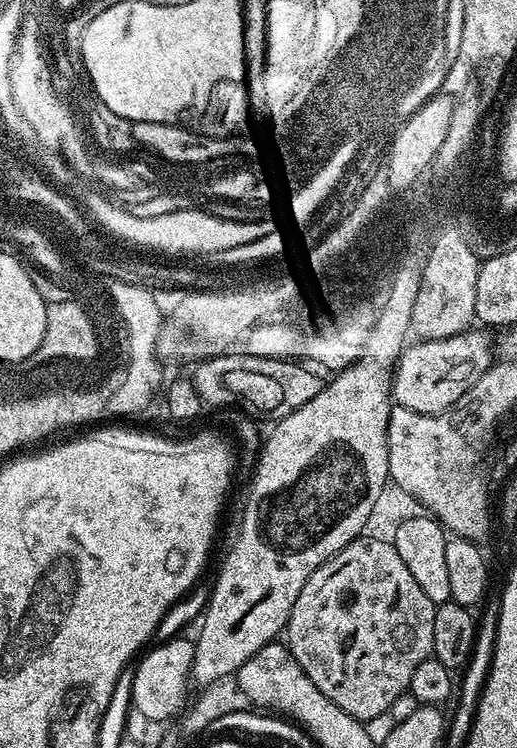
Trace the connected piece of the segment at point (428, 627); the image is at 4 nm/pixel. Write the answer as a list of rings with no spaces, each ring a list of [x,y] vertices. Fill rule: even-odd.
[[[368,535],[357,536],[341,552],[334,554],[322,566],[318,566],[318,570],[314,570],[314,574],[310,574],[306,586],[302,586],[302,594],[298,594],[298,602],[294,602],[294,606],[290,610],[286,629],[288,648],[292,651],[291,659],[300,665],[300,668],[310,678],[310,682],[314,682],[317,693],[336,703],[346,714],[352,715],[361,722],[366,722],[370,718],[378,718],[378,714],[389,711],[394,698],[398,698],[402,693],[408,691],[410,678],[414,678],[414,670],[418,667],[418,662],[432,656],[434,614],[436,613],[436,605],[430,602],[430,598],[426,598],[422,586],[418,586],[418,582],[414,582],[414,574],[410,574],[410,570],[406,570],[406,562],[402,562],[402,558],[398,558],[395,543],[388,541],[387,544],[386,541],[379,540],[376,536]]]

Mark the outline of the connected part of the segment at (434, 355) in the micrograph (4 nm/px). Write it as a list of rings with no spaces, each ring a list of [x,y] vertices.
[[[471,328],[467,332],[460,332],[448,339],[420,340],[418,344],[407,345],[393,369],[393,401],[401,408],[432,415],[450,408],[462,394],[466,394],[467,390],[474,386],[475,382],[478,382],[479,378],[482,378],[482,374],[492,365],[490,340],[487,334],[482,331],[484,330],[480,328]]]

